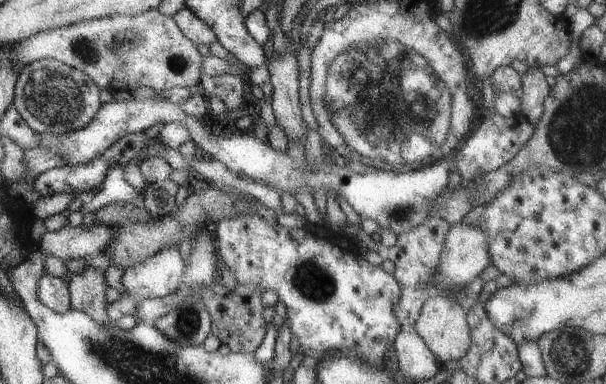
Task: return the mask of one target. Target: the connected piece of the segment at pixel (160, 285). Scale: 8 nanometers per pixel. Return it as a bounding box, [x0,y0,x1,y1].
[122,245,185,301]

